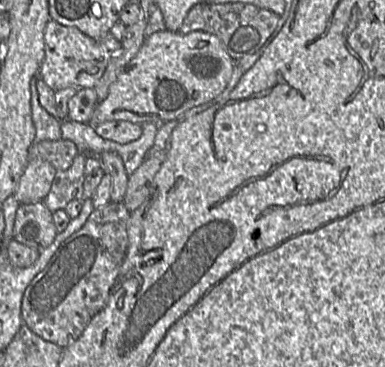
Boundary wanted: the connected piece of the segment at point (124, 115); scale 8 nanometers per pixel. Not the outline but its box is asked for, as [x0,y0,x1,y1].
[88,29,234,126]

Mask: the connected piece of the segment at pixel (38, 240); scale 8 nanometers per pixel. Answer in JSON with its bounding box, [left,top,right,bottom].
[12,202,57,252]

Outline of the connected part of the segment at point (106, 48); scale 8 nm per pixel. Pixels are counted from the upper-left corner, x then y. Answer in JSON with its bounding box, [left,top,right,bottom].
[39,19,122,91]

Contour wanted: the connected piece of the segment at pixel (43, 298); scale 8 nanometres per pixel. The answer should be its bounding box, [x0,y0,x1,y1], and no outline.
[21,202,130,348]

